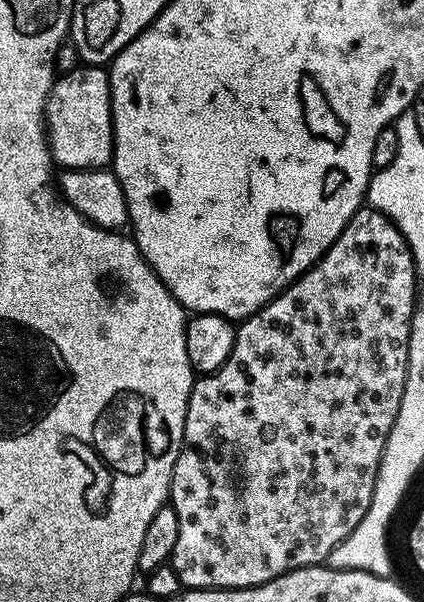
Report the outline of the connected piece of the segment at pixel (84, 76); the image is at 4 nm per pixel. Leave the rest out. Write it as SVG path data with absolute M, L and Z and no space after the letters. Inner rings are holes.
M78 66L60 75L51 85L45 113L51 159L60 169L103 170L115 155L115 133L111 127L111 77L103 66Z

